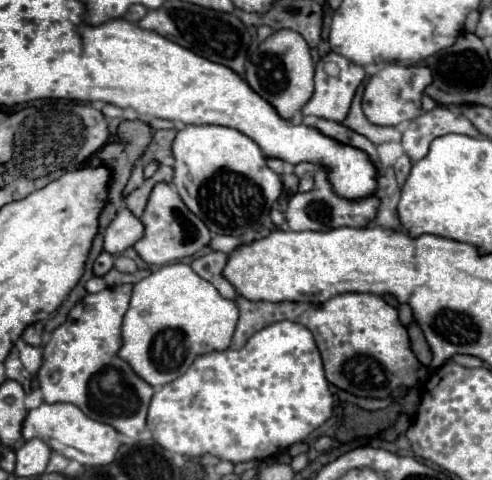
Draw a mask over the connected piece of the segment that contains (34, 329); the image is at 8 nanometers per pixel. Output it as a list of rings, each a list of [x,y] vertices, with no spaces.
[[[36,322],[26,328],[26,332],[22,334],[22,340],[30,346],[42,346],[42,336],[44,336],[44,326],[42,322]]]

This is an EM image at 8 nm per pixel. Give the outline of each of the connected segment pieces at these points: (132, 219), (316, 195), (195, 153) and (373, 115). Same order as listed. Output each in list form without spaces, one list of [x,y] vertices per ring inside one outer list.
[[[122,208],[104,232],[104,250],[112,256],[118,256],[126,248],[134,246],[134,240],[140,238],[142,238],[142,222],[136,216],[130,216],[126,208]]]
[[[318,168],[318,174],[314,178],[314,190],[292,196],[288,210],[286,210],[286,224],[290,230],[320,230],[320,232],[334,230],[340,226],[364,228],[376,216],[376,208],[378,208],[376,196],[370,196],[364,200],[346,200],[346,198],[340,198],[338,194],[334,194],[334,190],[330,188],[330,182],[326,178],[326,170]]]
[[[184,126],[172,142],[172,182],[184,204],[214,234],[254,236],[270,222],[270,208],[282,192],[282,180],[266,164],[258,144],[240,130],[226,126]]]
[[[388,64],[368,80],[362,98],[362,110],[366,118],[378,126],[398,126],[402,122],[414,120],[416,116],[422,114],[420,100],[430,82],[432,82],[432,72],[424,64],[412,64],[412,66]]]

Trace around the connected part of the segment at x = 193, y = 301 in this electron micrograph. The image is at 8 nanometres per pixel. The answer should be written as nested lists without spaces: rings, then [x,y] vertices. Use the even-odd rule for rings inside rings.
[[[168,264],[138,284],[130,308],[122,320],[122,348],[118,356],[152,388],[160,388],[182,376],[196,356],[226,350],[238,322],[234,300],[226,300],[188,264]]]

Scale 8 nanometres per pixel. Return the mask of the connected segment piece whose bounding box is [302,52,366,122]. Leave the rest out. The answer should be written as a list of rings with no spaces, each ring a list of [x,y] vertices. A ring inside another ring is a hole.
[[[328,52],[318,64],[316,64],[316,90],[312,94],[312,98],[308,100],[308,104],[302,108],[304,116],[314,114],[326,120],[334,120],[334,122],[342,122],[346,118],[346,112],[350,108],[350,102],[354,98],[356,88],[362,84],[364,80],[364,68],[358,64],[348,62],[344,56],[338,56],[336,52]],[[324,62],[336,62],[340,64],[340,76],[328,76],[324,72]]]

